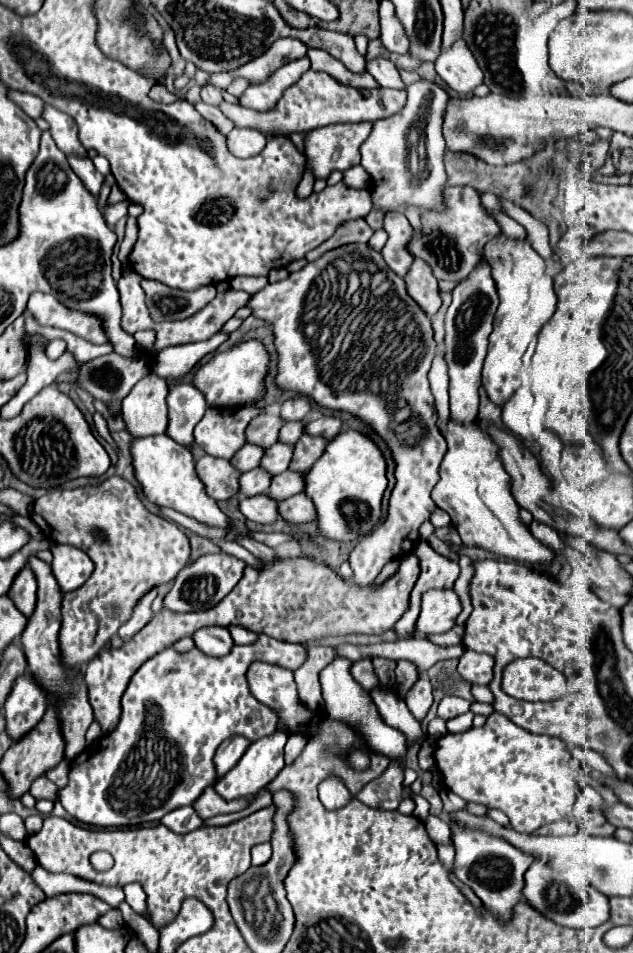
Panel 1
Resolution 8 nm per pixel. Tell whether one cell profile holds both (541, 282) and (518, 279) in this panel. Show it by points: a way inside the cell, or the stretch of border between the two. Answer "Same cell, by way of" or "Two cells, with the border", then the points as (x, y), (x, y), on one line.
Same cell, by way of (530, 278)

